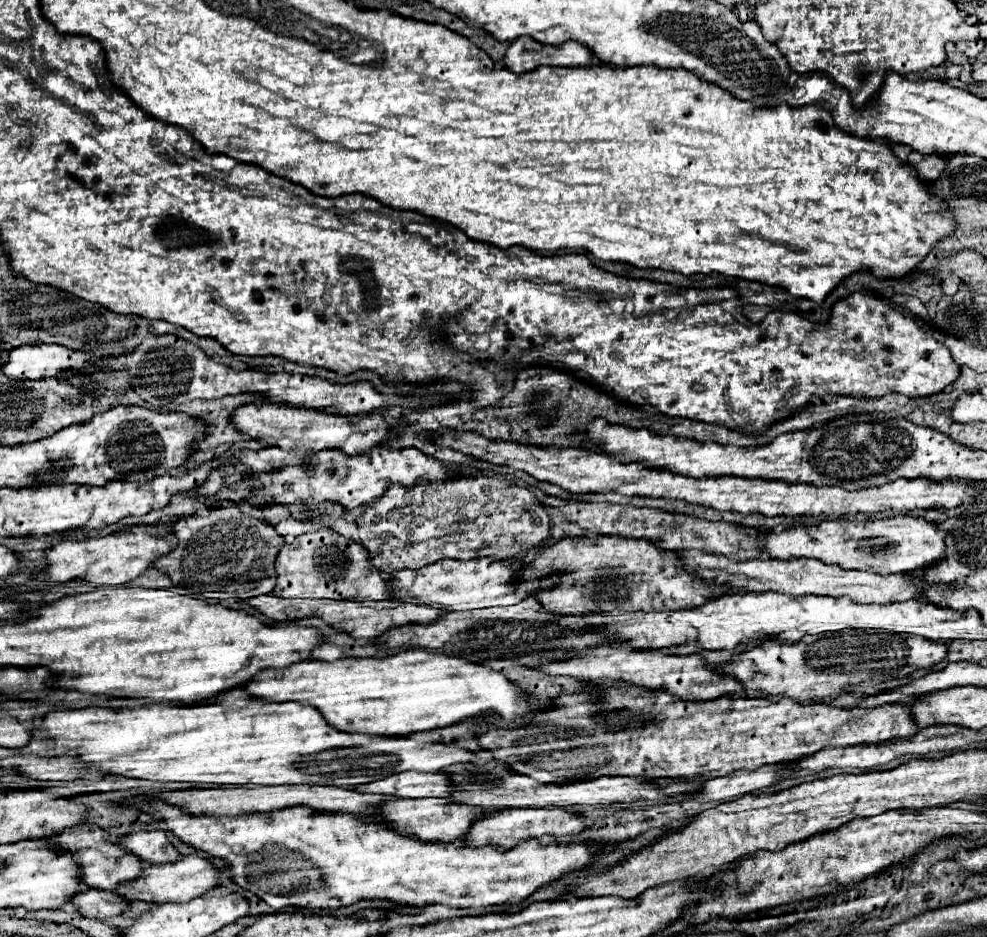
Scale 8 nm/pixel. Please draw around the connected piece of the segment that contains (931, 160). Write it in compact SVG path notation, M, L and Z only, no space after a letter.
M911 151L907 161L911 163L911 167L917 169L917 173L919 173L925 181L935 181L935 179L939 179L939 175L941 175L941 173L945 171L945 167L947 167L945 157L941 157L941 155L921 155L921 153L917 153L917 151Z

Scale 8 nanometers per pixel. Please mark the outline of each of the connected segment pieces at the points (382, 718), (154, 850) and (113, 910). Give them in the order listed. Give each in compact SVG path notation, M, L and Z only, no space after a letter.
M407 649L385 659L337 659L337 661L307 661L295 663L283 671L261 671L247 683L245 691L257 699L269 699L275 703L297 701L311 703L327 719L331 727L345 733L367 733L367 735L389 735L409 737L419 731L431 731L449 727L465 717L481 715L483 711L499 713L507 723L525 717L529 711L527 695L511 681L485 665L469 663L461 657L447 657L425 649Z
M139 831L139 833L131 833L131 835L125 835L125 837L117 839L117 843L123 849L131 851L133 855L139 855L139 859L143 859L149 865L171 863L171 861L181 859L181 855L167 841L163 831Z
M79 889L77 895L71 899L73 907L89 919L109 919L117 915L129 913L129 903L111 891L99 889Z

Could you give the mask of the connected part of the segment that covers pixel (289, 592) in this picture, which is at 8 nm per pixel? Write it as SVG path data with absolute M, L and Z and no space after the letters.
M319 529L319 531L313 531L313 533L305 533L301 537L297 537L293 543L283 545L279 555L277 555L275 569L277 569L277 585L273 589L273 595L277 595L277 597L353 599L353 601L371 599L371 601L381 601L381 599L387 599L391 595L391 589L387 589L385 575L369 565L367 551L359 543L341 537L333 529Z

